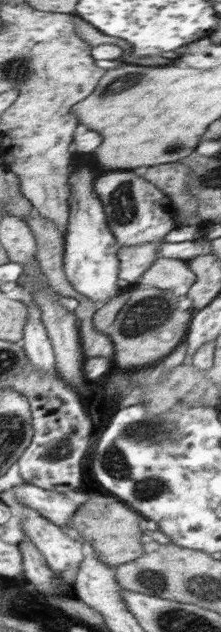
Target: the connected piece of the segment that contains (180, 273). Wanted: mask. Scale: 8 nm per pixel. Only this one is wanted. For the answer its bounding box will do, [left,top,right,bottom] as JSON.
[136,258,196,290]

